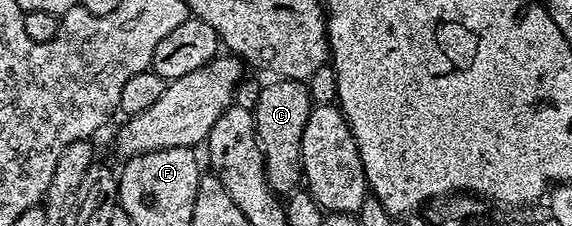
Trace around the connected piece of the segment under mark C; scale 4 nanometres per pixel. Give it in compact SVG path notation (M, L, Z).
M272 79L269 82L264 85L258 107L254 111L256 136L260 138L260 148L264 151L264 170L268 176L268 186L277 195L287 195L302 181L302 131L306 131L306 119L314 102L308 94L307 84L303 81Z

